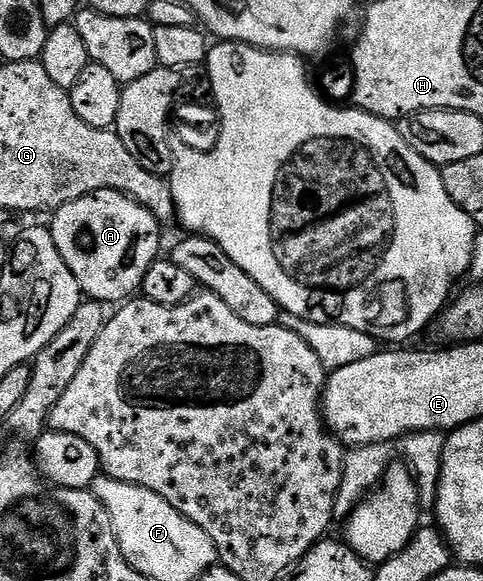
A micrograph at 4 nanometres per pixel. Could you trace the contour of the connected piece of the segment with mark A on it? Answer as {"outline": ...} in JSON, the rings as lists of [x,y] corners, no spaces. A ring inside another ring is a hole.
{"outline":[[[102,189],[86,197],[78,197],[78,201],[70,201],[59,207],[51,219],[50,230],[54,237],[54,245],[58,245],[58,253],[62,253],[62,261],[66,261],[70,273],[74,273],[81,292],[92,301],[99,301],[105,305],[120,305],[131,300],[143,288],[150,265],[155,263],[161,254],[162,225],[154,217],[154,213],[150,213],[150,209],[120,191]]]}

